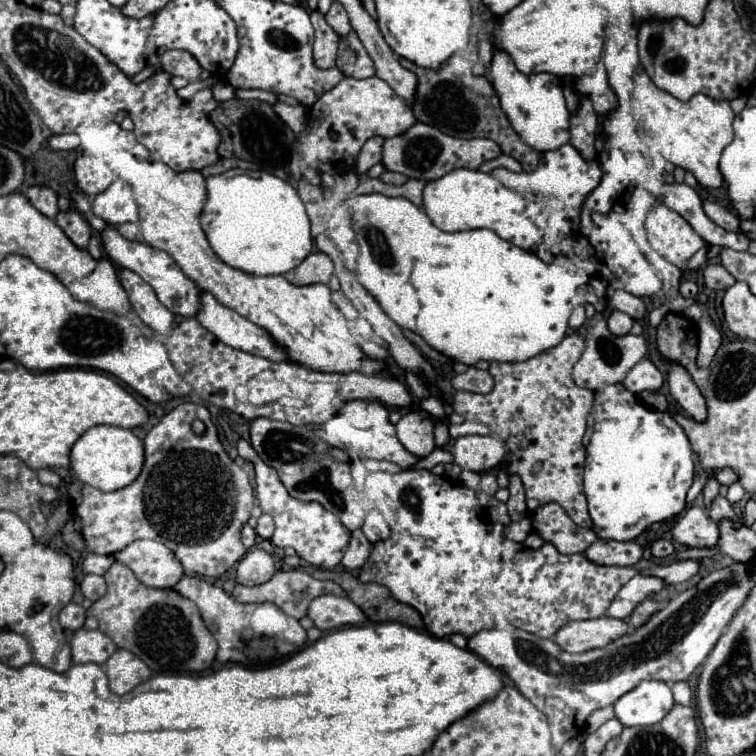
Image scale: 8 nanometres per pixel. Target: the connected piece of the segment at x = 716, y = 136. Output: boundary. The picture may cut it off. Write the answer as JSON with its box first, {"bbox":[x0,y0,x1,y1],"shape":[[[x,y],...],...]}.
{"bbox":[633,72,733,188],"shape":[[[645,72],[635,74],[635,92],[633,108],[637,122],[653,136],[655,150],[669,160],[671,164],[691,170],[701,186],[721,188],[723,174],[719,172],[719,158],[725,146],[733,140],[733,110],[727,100],[713,100],[705,94],[695,94],[691,100],[681,102],[659,90]]]}

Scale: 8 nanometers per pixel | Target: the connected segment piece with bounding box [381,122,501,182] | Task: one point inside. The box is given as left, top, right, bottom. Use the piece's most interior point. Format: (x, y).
(424, 153)

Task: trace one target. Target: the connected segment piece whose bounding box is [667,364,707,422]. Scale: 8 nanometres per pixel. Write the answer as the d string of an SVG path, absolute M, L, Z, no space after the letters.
M673 364L669 376L669 392L671 396L677 400L677 404L697 422L705 422L707 420L707 402L703 398L703 394L699 392L699 388L693 384L691 376L687 374L687 370L683 366Z

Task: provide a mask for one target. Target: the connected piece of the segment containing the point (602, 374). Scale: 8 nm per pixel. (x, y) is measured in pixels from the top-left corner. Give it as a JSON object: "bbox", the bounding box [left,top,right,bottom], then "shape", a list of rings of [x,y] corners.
{"bbox":[573,318,647,392],"shape":[[[593,318],[583,324],[585,328],[585,352],[573,368],[573,382],[581,388],[591,392],[603,390],[607,384],[619,384],[625,380],[627,372],[647,354],[647,342],[643,336],[627,334],[627,336],[613,336],[607,330],[605,318]]]}

